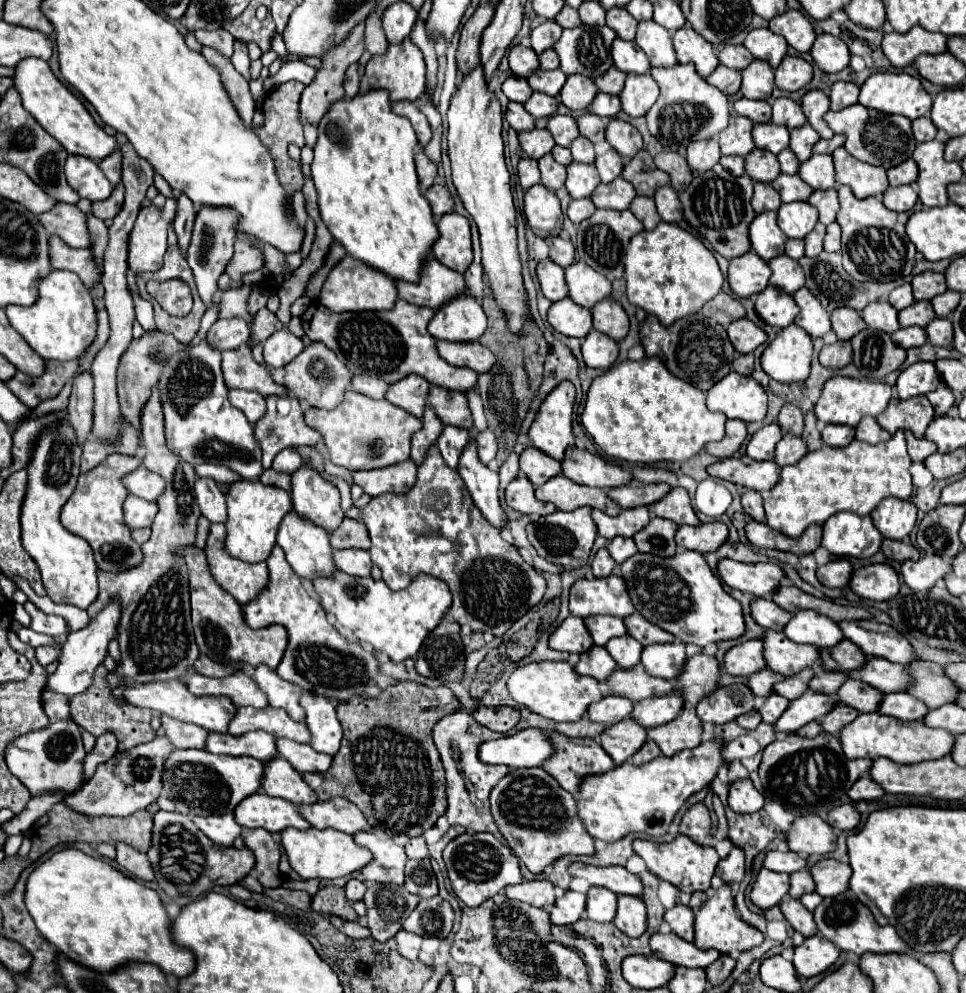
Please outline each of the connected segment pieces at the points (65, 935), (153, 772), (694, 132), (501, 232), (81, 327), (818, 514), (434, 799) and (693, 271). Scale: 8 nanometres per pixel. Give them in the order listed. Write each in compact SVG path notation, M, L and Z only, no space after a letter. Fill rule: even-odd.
M66 847L54 853L48 861L40 863L26 881L24 901L42 937L46 937L52 945L56 945L60 953L64 953L76 963L98 971L110 971L128 961L144 961L154 963L164 973L172 973L176 977L186 977L194 969L194 955L188 949L176 947L170 937L170 919L164 911L158 893L142 885L140 881L126 877L110 863L90 857L80 849Z
M156 737L128 751L118 751L106 763L100 764L92 779L76 793L68 793L62 803L88 817L132 815L140 809L146 809L162 791L162 765L172 749L174 745L166 737Z
M678 63L668 69L654 67L654 69L650 69L650 73L656 79L656 83L660 85L660 97L646 113L646 121L648 121L650 133L666 149L686 155L686 147L690 141L712 139L728 127L728 121L730 121L728 97L720 89L708 85L706 79L702 79L696 73L692 63L686 63L686 65Z
M480 65L466 73L456 87L448 109L448 157L452 163L452 181L458 195L480 231L482 265L498 305L508 317L514 333L526 319L526 291L520 275L520 255L516 249L516 209L512 203L510 173L504 159L502 141L502 107L498 97L488 89Z
M52 269L48 277L38 283L38 299L30 307L8 305L4 309L10 325L26 339L26 343L42 357L54 361L68 361L88 349L96 337L96 311L90 291L76 273Z
M896 431L890 441L870 445L854 439L850 445L806 453L800 463L780 469L780 481L764 495L766 525L786 537L800 537L812 523L822 525L828 517L850 511L860 517L870 515L886 497L910 499L912 495L912 459L906 453L904 431Z
M398 681L396 685L390 685L384 689L384 693L380 693L378 697L370 697L370 703L358 703L358 705L352 705L352 703L340 703L336 707L336 713L338 713L338 721L344 729L344 739L342 739L342 747L340 751L334 755L332 759L332 769L328 769L328 773L302 773L302 779L316 791L318 799L320 801L326 801L326 799L332 799L336 795L340 797L346 797L350 799L362 813L364 817L368 819L368 823L374 827L374 831L382 831L384 835L388 837L394 837L398 833L404 833L408 837L418 837L422 835L426 829L434 827L438 817L446 811L446 791L444 791L444 769L442 769L442 761L440 761L440 755L436 751L436 745L432 741L432 727L448 713L454 713L460 709L460 701L456 699L456 695L448 689L448 687L426 687L426 685L420 685L416 681Z
M662 221L654 231L642 231L632 237L626 249L626 293L628 301L660 319L662 325L694 315L706 301L722 289L724 275L706 245L678 225Z

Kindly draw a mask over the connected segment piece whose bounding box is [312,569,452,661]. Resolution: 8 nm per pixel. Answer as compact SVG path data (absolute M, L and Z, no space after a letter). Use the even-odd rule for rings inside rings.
M336 569L336 577L332 577L332 581L316 577L312 585L324 611L334 617L338 625L348 627L362 645L370 647L372 651L386 653L392 661L414 657L426 635L440 623L452 603L448 585L424 573L418 575L404 591L392 591L384 581L376 581L372 577L358 579L348 573L340 573L340 569Z

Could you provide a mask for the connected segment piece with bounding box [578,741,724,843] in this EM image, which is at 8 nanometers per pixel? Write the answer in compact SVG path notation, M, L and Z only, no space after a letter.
M708 741L672 757L660 755L640 767L624 763L608 773L588 775L582 779L578 791L578 817L594 839L602 839L606 843L618 841L628 833L660 837L668 831L668 825L684 801L692 793L704 789L716 777L722 763L720 741Z

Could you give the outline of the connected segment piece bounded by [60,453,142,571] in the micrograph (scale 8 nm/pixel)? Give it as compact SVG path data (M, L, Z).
M113 453L106 458L106 461L96 465L94 469L90 469L88 473L82 473L72 497L66 501L66 505L62 507L62 513L60 513L60 521L62 521L64 529L86 539L90 543L90 547L94 549L98 567L106 569L106 571L124 571L142 561L140 545L132 541L130 529L124 523L122 503L124 503L128 491L124 489L124 485L120 481L122 473L138 469L142 460L140 457L130 457L130 455L118 457L117 453Z

